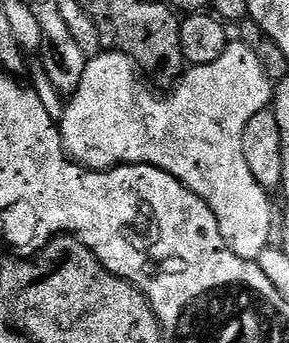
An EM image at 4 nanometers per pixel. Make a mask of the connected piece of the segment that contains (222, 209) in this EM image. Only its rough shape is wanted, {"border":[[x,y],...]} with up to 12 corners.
{"border":[[249,46],[154,96],[90,57],[58,121],[92,172],[165,170],[258,261],[271,200],[245,163],[273,82]]}

